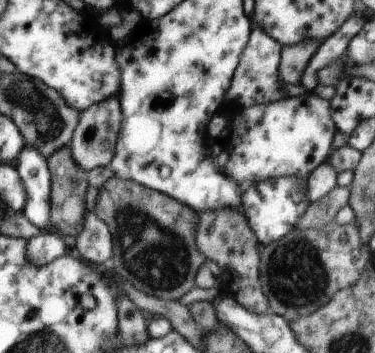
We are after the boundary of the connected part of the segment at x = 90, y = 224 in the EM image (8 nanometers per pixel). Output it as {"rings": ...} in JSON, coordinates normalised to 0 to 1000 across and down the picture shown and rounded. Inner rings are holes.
{"rings":[[[227,598],[219,654],[203,671],[203,697],[221,742],[251,756],[293,748],[296,663],[291,643],[253,601]]]}

